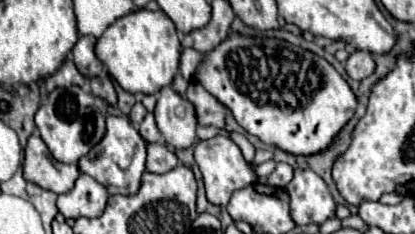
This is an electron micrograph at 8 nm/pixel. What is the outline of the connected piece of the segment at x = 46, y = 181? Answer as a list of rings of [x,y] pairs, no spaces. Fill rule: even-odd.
[[[34,131],[28,137],[24,149],[24,179],[36,183],[42,189],[52,193],[68,193],[74,187],[80,171],[76,165],[64,165],[50,157],[48,147],[40,139],[40,133]]]

